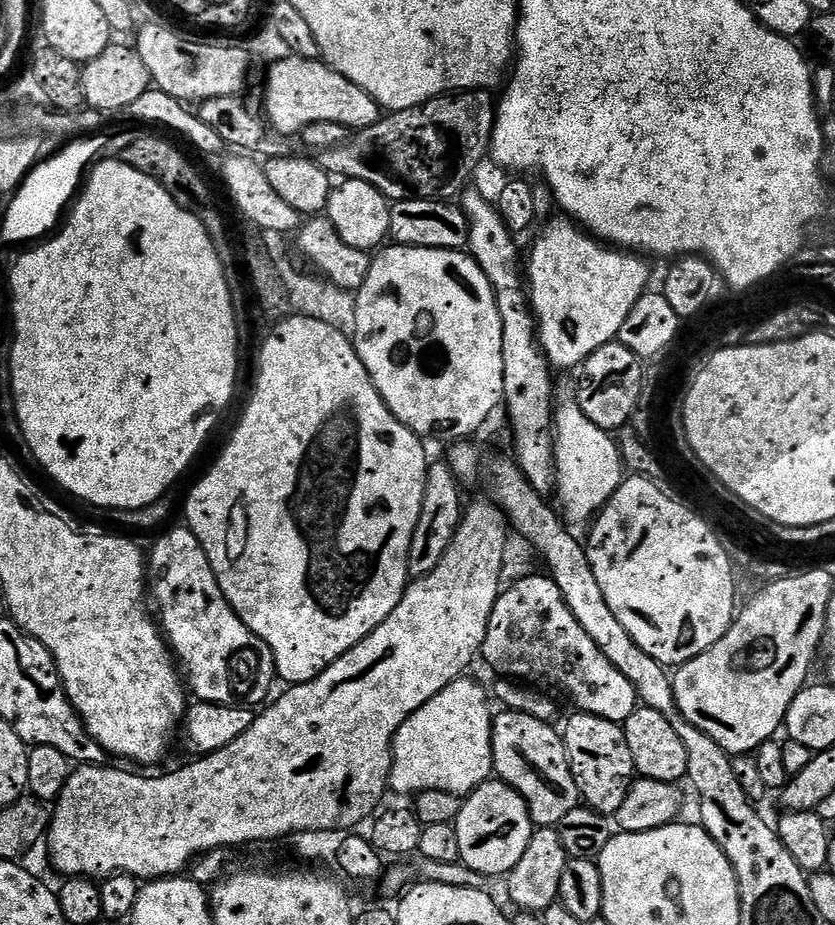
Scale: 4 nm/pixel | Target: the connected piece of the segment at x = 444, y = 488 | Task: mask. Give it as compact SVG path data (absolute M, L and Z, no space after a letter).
M446 462L429 463L426 474L426 490L422 498L422 510L418 514L418 526L414 526L414 538L408 551L408 574L412 580L421 580L428 576L452 545L454 534L460 525L462 503L460 504L462 485L457 480L454 470Z

